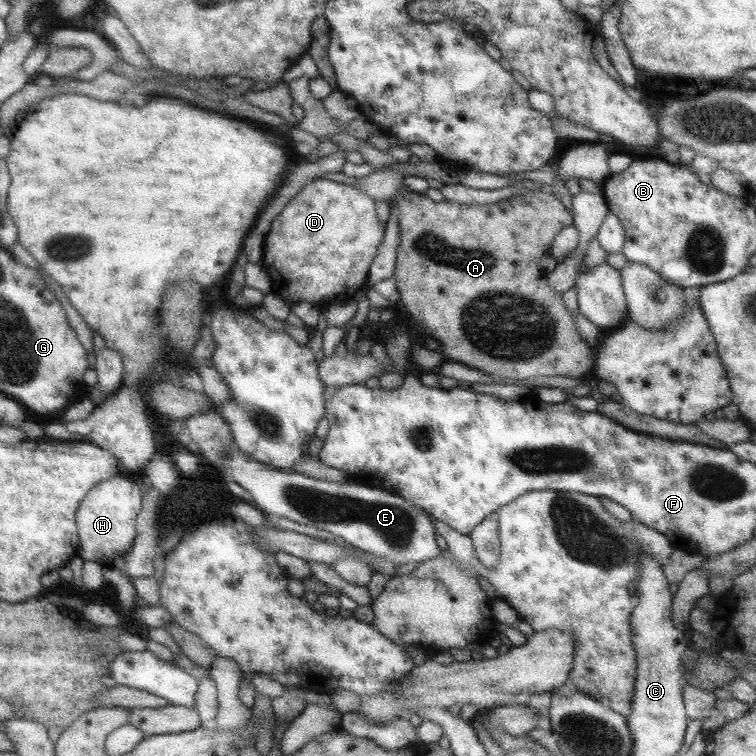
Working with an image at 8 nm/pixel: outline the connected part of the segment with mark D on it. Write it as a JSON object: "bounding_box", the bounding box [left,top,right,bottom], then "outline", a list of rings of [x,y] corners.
{"bounding_box":[261,178,385,307],"outline":[[[315,178],[286,204],[276,216],[265,237],[261,264],[270,277],[272,292],[281,296],[290,306],[309,302],[317,307],[338,304],[354,298],[367,285],[369,268],[383,241],[385,226],[378,220],[376,201],[354,185],[326,178]]]}

